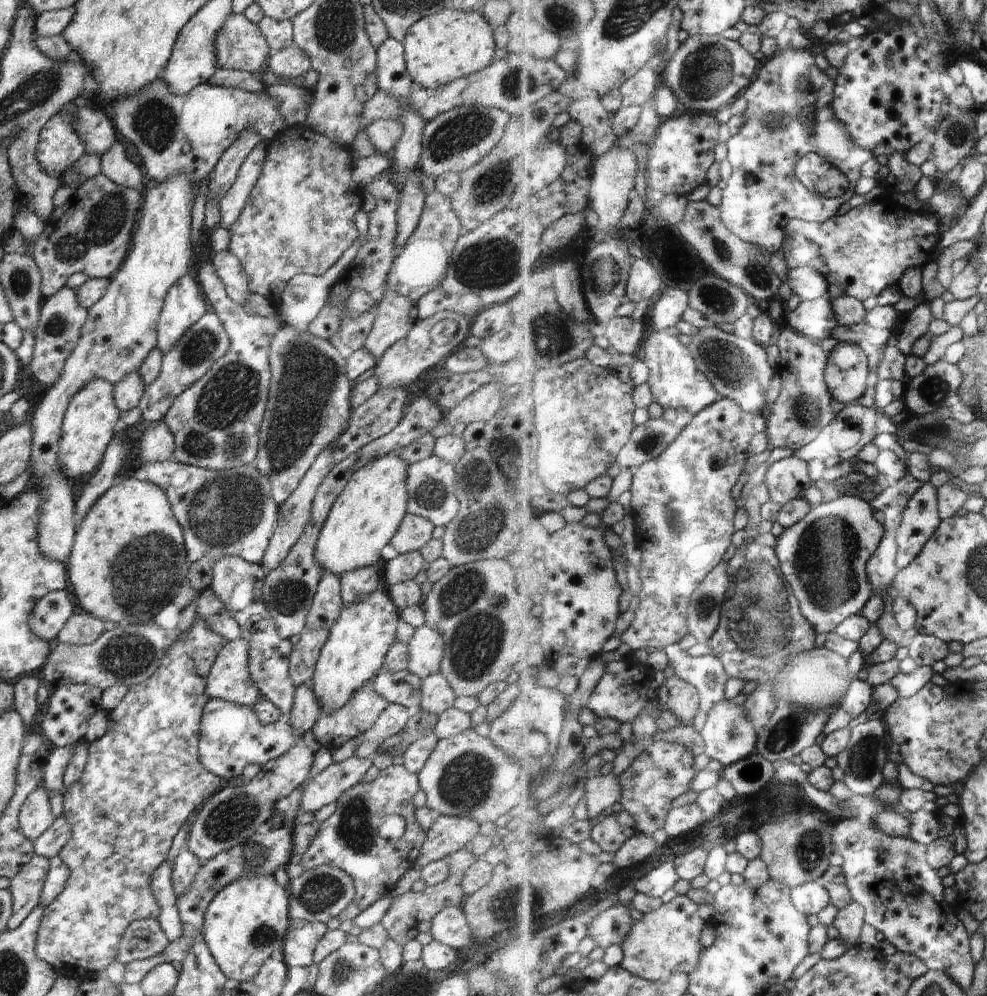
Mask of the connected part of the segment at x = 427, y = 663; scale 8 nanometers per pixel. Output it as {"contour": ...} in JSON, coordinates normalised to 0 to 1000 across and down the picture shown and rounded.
{"contour":[[[431,627],[422,631],[412,650],[413,674],[426,683],[444,677],[450,659],[450,643],[441,633]]]}

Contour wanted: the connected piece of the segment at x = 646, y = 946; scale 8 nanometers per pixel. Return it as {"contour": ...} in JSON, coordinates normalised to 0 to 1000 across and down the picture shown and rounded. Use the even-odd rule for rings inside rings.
{"contour":[[[687,900],[685,904],[677,903],[677,908],[672,908],[669,914],[655,918],[640,934],[634,952],[632,970],[638,976],[648,978],[657,984],[675,984],[683,978],[701,978],[709,970],[709,962],[713,958],[711,950],[711,934],[715,926],[709,920],[709,910],[699,904],[697,900]]]}

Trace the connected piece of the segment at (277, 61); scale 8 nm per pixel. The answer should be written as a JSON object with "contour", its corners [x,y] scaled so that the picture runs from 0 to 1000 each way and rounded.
{"contour":[[[299,44],[277,52],[270,62],[270,68],[284,78],[302,78],[316,69],[312,55]]]}

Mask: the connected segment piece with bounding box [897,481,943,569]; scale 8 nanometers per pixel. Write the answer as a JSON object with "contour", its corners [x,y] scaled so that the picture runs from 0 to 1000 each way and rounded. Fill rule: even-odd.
{"contour":[[[939,484],[924,499],[915,514],[914,526],[909,530],[912,556],[909,565],[913,571],[922,568],[934,556],[936,548],[950,534],[955,520],[951,511],[951,490]]]}

